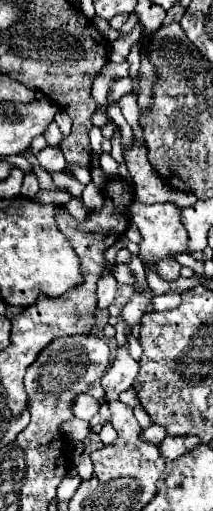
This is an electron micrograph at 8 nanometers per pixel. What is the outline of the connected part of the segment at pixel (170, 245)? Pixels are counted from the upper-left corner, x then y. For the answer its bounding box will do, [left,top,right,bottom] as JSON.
[130,203,186,267]

